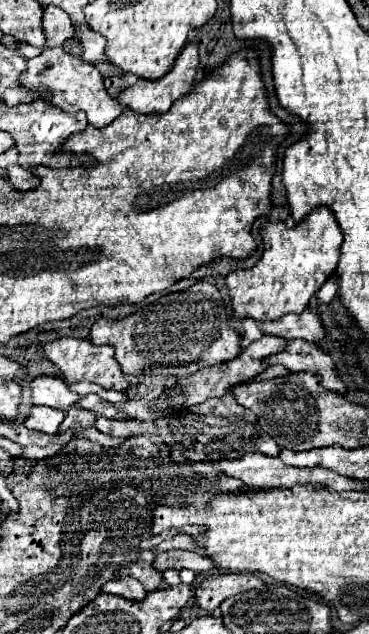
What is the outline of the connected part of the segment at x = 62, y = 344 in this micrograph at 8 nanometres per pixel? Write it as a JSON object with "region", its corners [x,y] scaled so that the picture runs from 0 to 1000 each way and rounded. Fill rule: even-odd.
{"region":[[[157,533],[146,539],[130,539],[119,546],[119,558],[130,568],[141,568],[157,580],[163,590],[173,593],[173,599],[190,603],[255,603],[271,606],[282,612],[304,612],[304,615],[341,615],[347,612],[347,599],[331,590],[314,565],[309,565],[309,549],[304,546],[260,546],[249,543],[238,533],[211,536],[211,533]]]}

